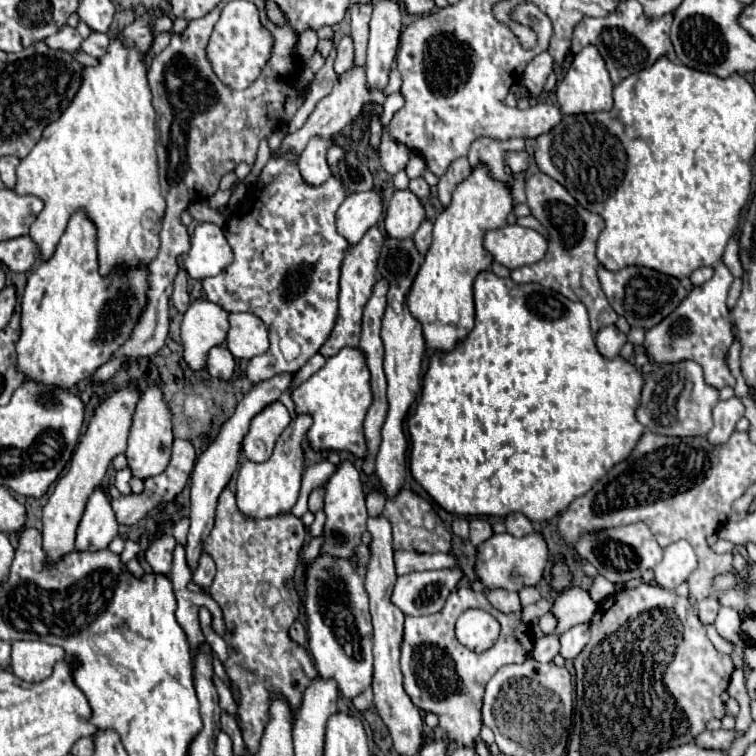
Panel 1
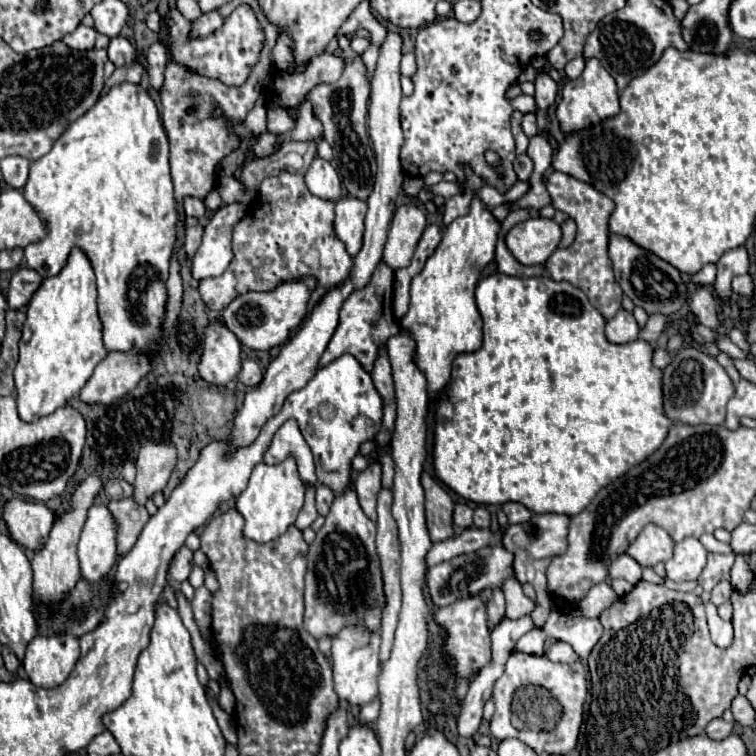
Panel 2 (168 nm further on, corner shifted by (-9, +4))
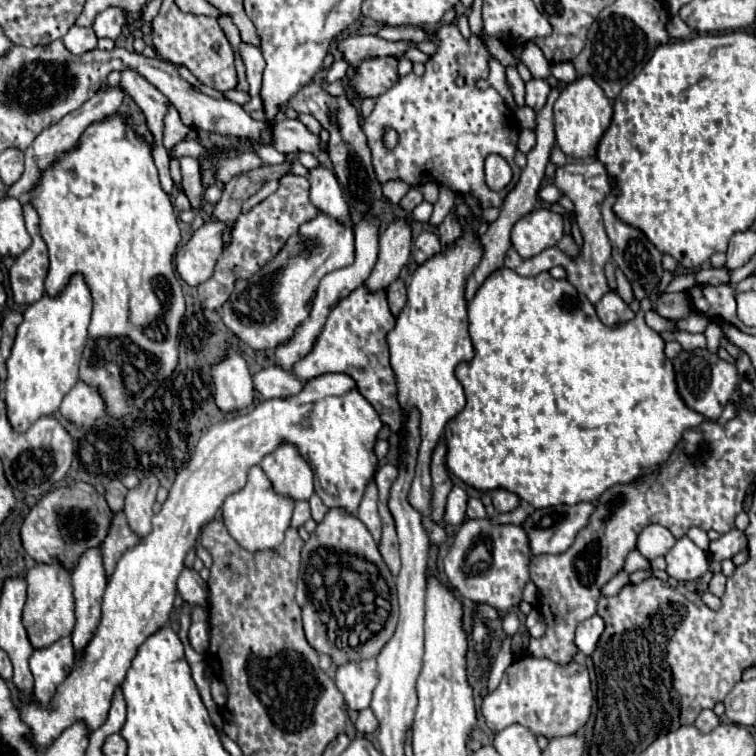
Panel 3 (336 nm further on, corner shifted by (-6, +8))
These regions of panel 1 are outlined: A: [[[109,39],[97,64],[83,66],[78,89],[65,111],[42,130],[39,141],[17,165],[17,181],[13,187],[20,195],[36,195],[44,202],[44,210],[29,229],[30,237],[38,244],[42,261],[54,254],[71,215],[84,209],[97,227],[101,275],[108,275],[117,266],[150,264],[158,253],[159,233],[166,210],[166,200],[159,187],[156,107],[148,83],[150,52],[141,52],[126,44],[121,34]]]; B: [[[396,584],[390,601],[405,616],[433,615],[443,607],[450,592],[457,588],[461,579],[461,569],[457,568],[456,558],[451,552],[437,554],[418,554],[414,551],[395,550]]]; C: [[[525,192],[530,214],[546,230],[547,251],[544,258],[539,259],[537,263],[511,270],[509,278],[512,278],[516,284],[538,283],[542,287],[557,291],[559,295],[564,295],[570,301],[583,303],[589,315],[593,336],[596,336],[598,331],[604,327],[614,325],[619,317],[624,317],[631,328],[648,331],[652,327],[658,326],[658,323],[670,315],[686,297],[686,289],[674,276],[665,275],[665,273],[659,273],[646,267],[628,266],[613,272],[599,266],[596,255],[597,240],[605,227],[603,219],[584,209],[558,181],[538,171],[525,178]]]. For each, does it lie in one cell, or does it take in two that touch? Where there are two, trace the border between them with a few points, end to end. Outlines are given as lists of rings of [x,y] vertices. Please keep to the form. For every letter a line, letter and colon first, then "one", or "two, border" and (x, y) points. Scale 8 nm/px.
A: one
B: two, border (455, 567), (413, 571), (397, 576)
C: two, border (599, 266), (596, 270), (598, 282), (609, 305), (619, 316)

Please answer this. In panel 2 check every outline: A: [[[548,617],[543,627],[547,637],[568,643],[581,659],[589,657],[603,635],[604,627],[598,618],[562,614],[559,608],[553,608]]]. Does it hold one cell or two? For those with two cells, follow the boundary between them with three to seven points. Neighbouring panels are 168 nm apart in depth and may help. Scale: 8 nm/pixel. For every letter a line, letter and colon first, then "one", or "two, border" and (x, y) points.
A: one

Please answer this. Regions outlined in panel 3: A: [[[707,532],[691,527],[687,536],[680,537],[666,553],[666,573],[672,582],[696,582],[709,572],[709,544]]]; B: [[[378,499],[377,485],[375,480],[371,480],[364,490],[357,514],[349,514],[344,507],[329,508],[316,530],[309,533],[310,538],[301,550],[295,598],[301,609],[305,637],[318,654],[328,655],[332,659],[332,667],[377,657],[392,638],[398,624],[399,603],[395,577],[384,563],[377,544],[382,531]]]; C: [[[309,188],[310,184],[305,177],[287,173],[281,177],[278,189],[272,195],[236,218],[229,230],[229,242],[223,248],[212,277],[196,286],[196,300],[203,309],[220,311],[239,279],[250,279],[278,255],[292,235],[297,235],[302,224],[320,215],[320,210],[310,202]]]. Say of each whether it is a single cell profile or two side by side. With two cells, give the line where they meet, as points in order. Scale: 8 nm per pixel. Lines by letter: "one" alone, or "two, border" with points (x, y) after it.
A: two, border (686, 536), (697, 546), (707, 553)
B: two, border (357, 514), (357, 518), (367, 528), (367, 531), (376, 542)
C: one

